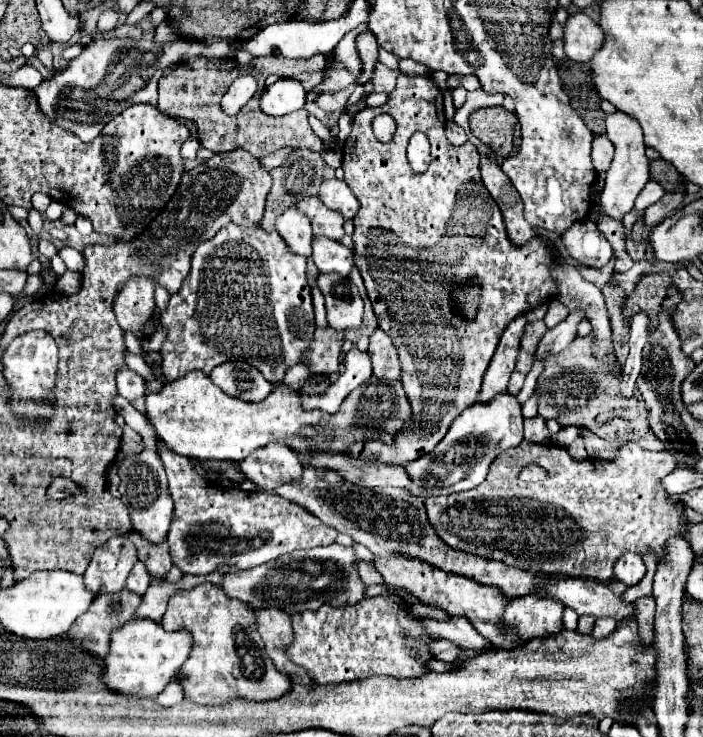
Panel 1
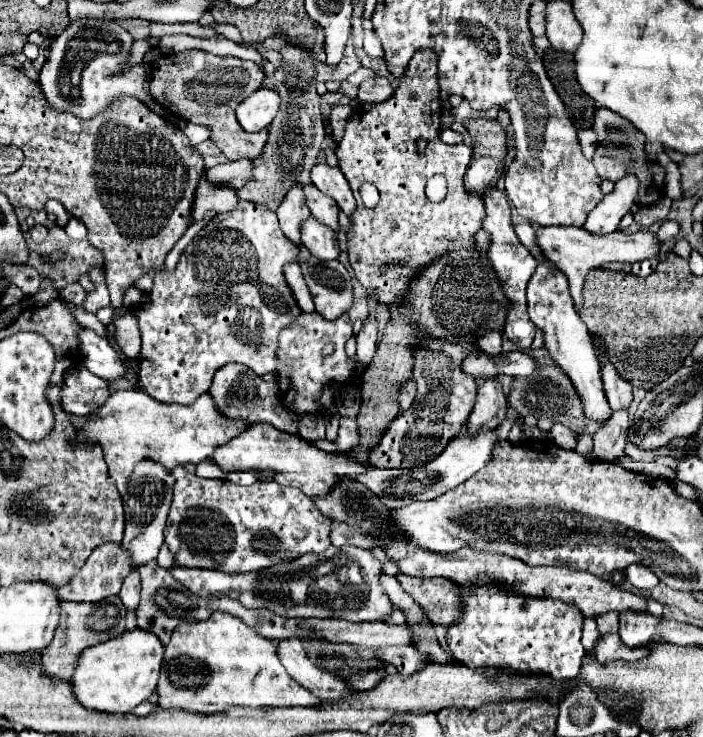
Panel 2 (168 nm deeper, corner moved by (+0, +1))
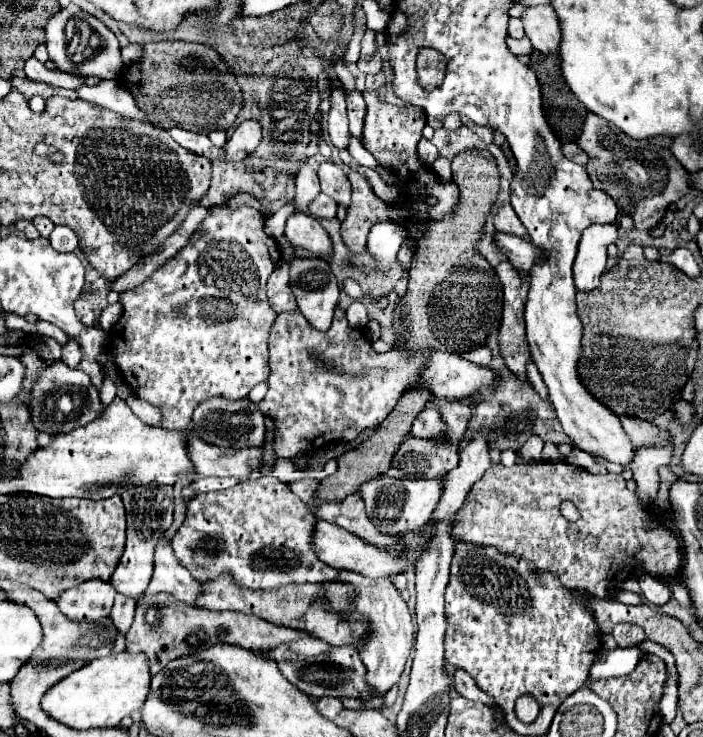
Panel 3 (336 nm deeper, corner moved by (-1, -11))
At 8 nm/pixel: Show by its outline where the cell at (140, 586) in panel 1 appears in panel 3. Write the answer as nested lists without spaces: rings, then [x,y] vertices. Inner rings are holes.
[[[119,594],[115,598],[113,610],[111,610],[111,620],[115,622],[117,630],[119,632],[127,632],[131,628],[133,616],[135,616],[135,598],[125,596],[125,594]]]

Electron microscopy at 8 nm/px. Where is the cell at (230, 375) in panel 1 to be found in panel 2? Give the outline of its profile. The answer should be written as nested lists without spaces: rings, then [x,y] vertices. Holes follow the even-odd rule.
[[[226,364],[216,372],[214,382],[208,390],[212,396],[218,412],[226,416],[228,420],[242,420],[246,424],[260,424],[260,422],[272,422],[280,432],[296,434],[298,432],[298,416],[278,416],[274,412],[274,404],[280,402],[280,390],[276,382],[264,382],[260,376],[256,376],[250,368],[244,368],[240,364]]]

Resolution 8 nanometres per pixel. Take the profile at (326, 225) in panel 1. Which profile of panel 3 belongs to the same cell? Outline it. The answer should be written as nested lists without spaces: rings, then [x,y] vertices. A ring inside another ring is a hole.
[[[325,198],[325,200],[313,200],[309,204],[309,212],[319,218],[319,220],[331,220],[335,218],[337,214],[337,204],[331,200],[331,198]]]

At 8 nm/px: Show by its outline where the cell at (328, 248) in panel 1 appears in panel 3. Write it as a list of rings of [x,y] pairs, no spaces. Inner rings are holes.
[[[299,212],[289,216],[287,226],[285,226],[285,236],[295,248],[303,248],[303,250],[315,254],[317,258],[331,256],[331,252],[333,252],[333,242],[329,238],[327,230],[313,216],[299,214]]]

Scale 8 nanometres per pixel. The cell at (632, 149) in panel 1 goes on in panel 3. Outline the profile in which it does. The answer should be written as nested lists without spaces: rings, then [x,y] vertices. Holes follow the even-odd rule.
[[[591,224],[589,228],[585,228],[573,264],[573,278],[577,290],[589,292],[599,286],[599,276],[603,274],[607,264],[607,246],[615,244],[617,238],[617,224]]]

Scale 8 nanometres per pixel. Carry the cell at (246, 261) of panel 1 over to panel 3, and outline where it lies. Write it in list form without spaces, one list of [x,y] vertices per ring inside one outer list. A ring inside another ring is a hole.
[[[225,204],[221,206],[215,206],[213,208],[213,214],[209,218],[203,220],[201,228],[191,236],[191,240],[187,242],[187,246],[183,250],[179,250],[173,258],[167,260],[167,264],[163,268],[159,268],[153,276],[149,276],[141,286],[129,290],[129,292],[123,292],[119,302],[123,304],[123,316],[121,320],[111,328],[111,348],[115,352],[115,362],[117,366],[121,368],[127,384],[131,386],[131,390],[143,398],[145,402],[157,406],[161,410],[161,428],[167,428],[167,430],[185,430],[191,426],[191,416],[193,416],[193,410],[207,398],[213,398],[213,396],[225,396],[225,398],[243,398],[251,392],[251,388],[259,382],[265,382],[269,378],[269,348],[267,348],[267,342],[269,342],[269,332],[273,328],[273,320],[277,318],[277,312],[269,306],[269,300],[267,300],[267,278],[271,276],[271,272],[275,270],[275,266],[279,264],[281,260],[281,254],[279,254],[279,248],[277,248],[277,242],[265,234],[265,214],[259,212],[257,208],[249,208],[249,206],[241,206],[239,210],[235,212],[229,212],[225,208]],[[179,304],[185,304],[185,312],[177,312]]]

